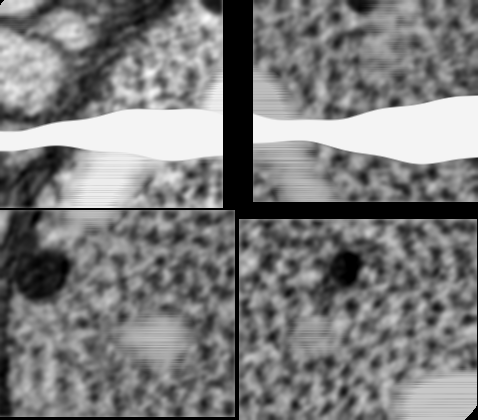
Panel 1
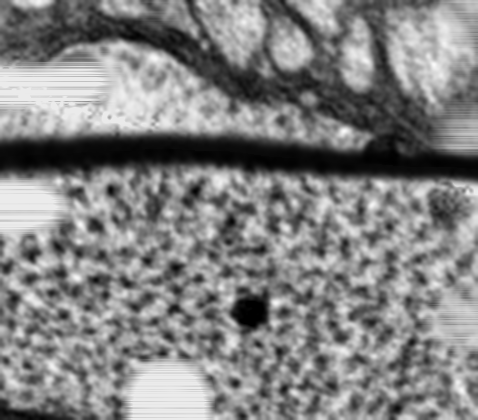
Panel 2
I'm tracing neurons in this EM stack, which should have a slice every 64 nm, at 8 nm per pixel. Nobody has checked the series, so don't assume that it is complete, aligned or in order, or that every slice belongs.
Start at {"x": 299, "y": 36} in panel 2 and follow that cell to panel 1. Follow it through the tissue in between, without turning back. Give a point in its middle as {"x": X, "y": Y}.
{"x": 70, "y": 28}

